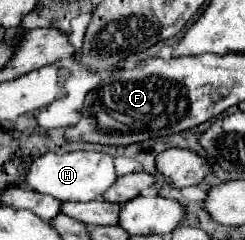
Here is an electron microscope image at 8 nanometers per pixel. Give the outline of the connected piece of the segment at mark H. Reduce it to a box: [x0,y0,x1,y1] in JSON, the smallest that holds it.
[25,152,115,202]

